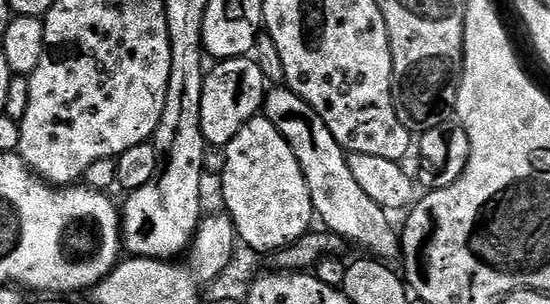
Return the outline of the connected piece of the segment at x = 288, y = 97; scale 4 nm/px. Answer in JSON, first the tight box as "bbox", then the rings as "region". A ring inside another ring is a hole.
{"bbox":[262,87,400,259],"region":[[[287,87],[269,88],[262,115],[290,143],[290,151],[294,151],[294,159],[298,159],[298,167],[302,167],[302,175],[306,179],[306,187],[310,187],[312,212],[325,230],[337,233],[345,242],[361,245],[369,249],[369,254],[380,259],[399,258],[400,233],[392,230],[388,222],[389,214],[354,179],[348,166],[348,153],[330,135],[330,127],[318,119],[318,115],[302,100],[293,89]]]}

